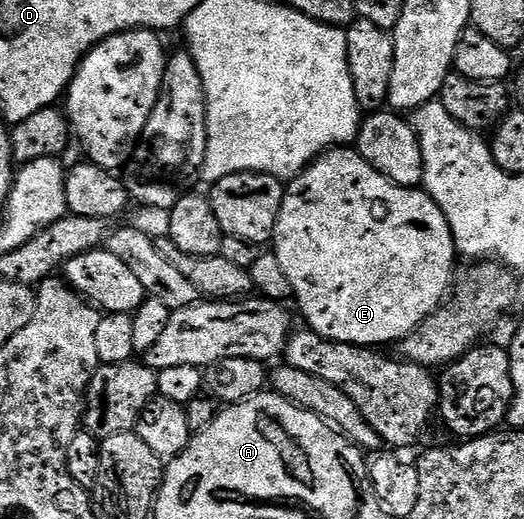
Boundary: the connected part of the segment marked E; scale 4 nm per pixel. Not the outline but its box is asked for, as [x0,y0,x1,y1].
[273,146,457,346]

